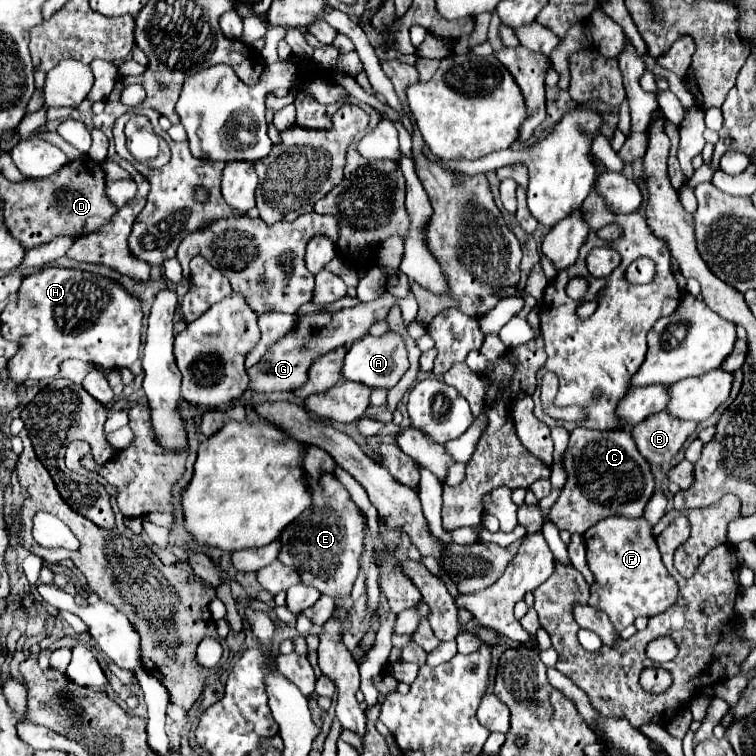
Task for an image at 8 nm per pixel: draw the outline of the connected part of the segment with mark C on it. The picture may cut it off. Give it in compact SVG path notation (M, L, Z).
M575 429L569 435L567 451L563 453L567 483L549 513L549 519L569 533L585 533L593 523L609 517L641 517L645 505L655 491L649 461L639 455L639 449L627 431L593 431Z

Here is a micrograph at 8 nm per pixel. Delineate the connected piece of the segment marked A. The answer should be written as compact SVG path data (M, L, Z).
M387 331L381 337L365 335L363 339L359 339L359 341L355 341L351 345L349 353L345 355L343 379L367 383L369 387L385 387L385 389L391 389L391 387L397 385L397 381L401 379L401 375L407 369L409 369L409 359L407 359L405 339L399 333L395 333L395 331Z

